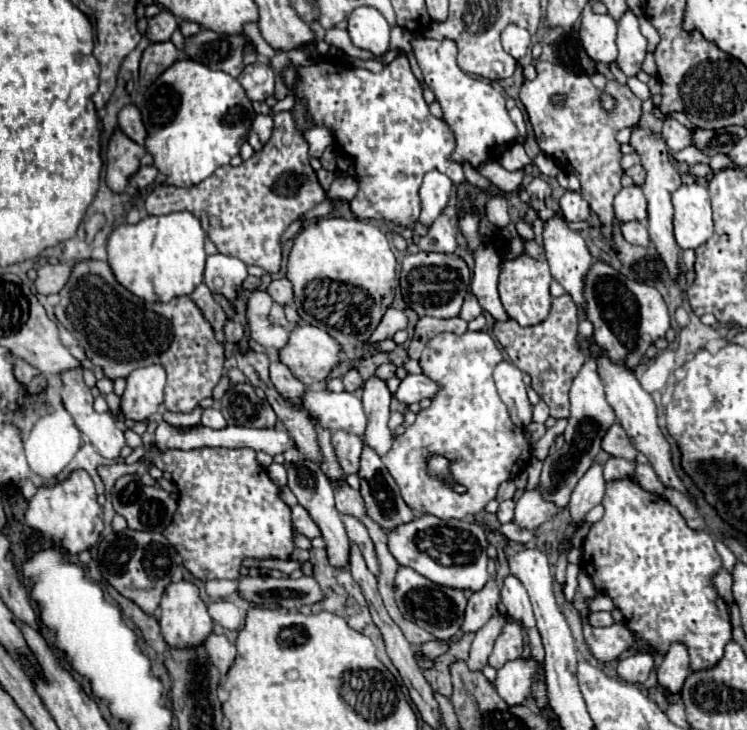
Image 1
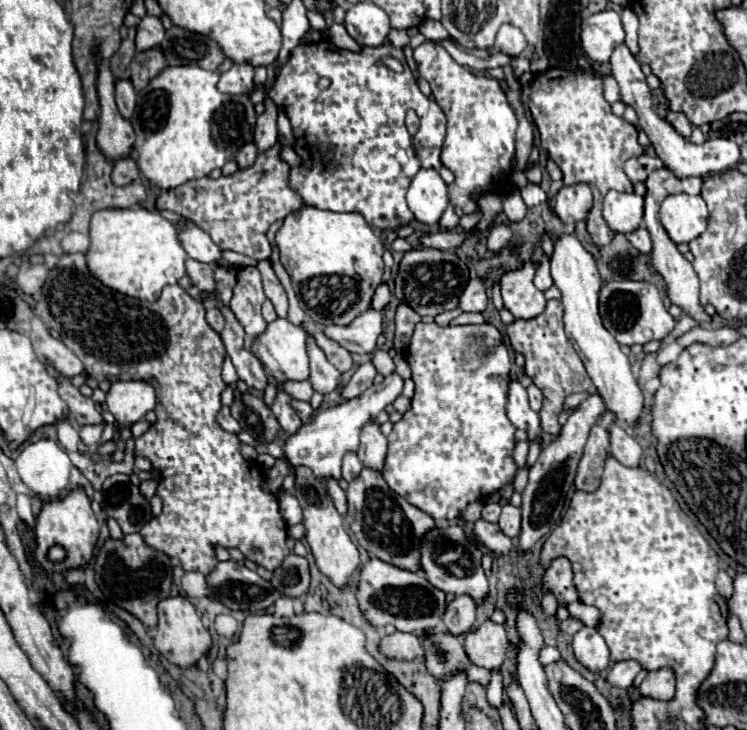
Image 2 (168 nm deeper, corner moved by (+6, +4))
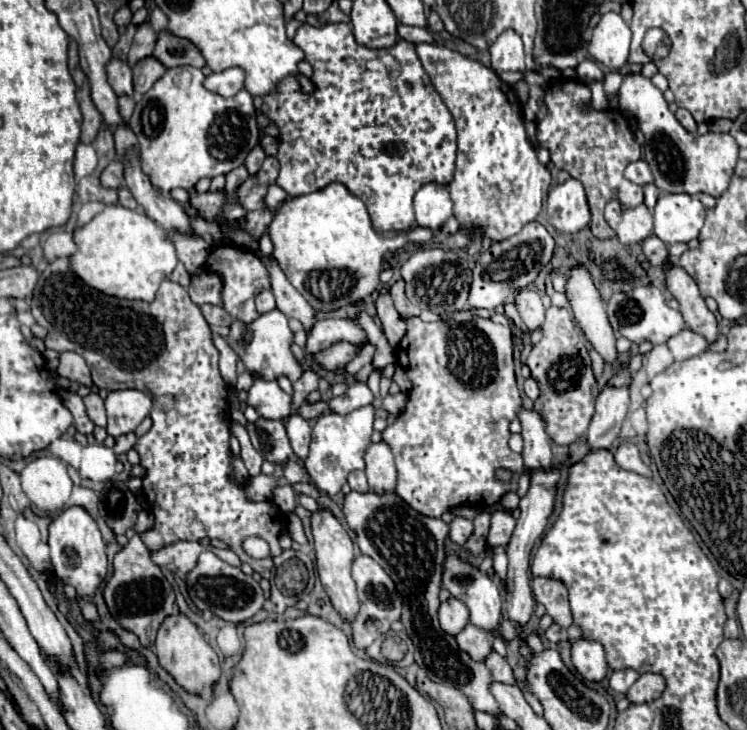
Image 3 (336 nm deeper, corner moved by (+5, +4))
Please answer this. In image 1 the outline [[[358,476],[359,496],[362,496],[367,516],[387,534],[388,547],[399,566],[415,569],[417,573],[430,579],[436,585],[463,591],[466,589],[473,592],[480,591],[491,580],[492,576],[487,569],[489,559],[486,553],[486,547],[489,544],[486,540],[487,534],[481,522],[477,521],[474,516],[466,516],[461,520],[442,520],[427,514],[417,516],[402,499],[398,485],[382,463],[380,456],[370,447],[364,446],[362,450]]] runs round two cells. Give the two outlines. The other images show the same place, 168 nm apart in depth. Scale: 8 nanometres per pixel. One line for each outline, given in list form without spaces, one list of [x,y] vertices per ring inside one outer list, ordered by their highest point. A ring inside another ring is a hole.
[[[364,446],[362,450],[358,476],[360,481],[359,496],[362,496],[367,516],[371,521],[374,521],[374,524],[379,525],[383,532],[389,534],[394,529],[401,528],[405,523],[410,523],[417,518],[416,513],[402,499],[398,485],[382,463],[380,456],[370,447]]]
[[[423,514],[387,534],[388,547],[399,566],[410,567],[436,585],[451,589],[480,591],[492,576],[489,574],[487,534],[474,516],[461,520],[442,520]]]

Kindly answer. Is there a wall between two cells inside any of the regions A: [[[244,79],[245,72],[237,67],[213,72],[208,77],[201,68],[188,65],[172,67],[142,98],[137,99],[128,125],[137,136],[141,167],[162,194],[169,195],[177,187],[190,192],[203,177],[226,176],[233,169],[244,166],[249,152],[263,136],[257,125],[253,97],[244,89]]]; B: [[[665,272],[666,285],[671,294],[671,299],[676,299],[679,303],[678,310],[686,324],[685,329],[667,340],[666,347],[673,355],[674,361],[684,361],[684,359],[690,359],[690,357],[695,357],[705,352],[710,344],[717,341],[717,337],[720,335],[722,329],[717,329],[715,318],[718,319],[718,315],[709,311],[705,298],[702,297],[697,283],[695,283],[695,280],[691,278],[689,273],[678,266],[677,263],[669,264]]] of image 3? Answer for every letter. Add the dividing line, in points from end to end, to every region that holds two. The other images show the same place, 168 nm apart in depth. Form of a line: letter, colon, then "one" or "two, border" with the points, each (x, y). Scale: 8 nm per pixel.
A: two, border (205, 76), (202, 84), (208, 90), (212, 90), (222, 96), (232, 96), (243, 89)
B: two, border (686, 328), (688, 327), (700, 334), (709, 344)

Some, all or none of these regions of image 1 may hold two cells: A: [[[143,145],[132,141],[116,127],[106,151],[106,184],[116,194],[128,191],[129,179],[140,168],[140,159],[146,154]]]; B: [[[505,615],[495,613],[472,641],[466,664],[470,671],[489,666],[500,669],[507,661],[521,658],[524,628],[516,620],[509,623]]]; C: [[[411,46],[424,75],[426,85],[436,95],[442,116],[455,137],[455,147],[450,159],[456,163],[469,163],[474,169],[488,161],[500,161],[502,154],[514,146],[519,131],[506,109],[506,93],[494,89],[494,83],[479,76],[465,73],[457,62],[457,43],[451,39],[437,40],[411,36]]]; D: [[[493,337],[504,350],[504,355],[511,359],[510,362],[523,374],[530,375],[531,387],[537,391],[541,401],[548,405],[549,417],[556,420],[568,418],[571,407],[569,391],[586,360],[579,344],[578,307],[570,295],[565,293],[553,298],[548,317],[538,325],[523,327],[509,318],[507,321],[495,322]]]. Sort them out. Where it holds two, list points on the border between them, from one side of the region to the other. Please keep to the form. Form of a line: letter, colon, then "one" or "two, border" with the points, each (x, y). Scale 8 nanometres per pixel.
A: one
B: two, border (507, 622), (499, 630), (493, 642), (487, 658), (487, 665)
C: one
D: one

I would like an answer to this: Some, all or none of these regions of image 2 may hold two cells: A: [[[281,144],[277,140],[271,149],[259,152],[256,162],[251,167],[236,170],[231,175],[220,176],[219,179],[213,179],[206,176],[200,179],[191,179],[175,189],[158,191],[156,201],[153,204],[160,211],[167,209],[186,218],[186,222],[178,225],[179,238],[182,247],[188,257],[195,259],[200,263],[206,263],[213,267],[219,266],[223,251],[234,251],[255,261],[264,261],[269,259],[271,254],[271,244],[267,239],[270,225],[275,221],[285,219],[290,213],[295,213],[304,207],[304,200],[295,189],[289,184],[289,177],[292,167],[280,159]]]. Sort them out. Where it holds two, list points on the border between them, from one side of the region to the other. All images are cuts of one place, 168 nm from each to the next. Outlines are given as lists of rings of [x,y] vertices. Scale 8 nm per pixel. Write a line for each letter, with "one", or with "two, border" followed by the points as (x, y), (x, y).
A: two, border (186, 220), (191, 220), (198, 225), (223, 250)

